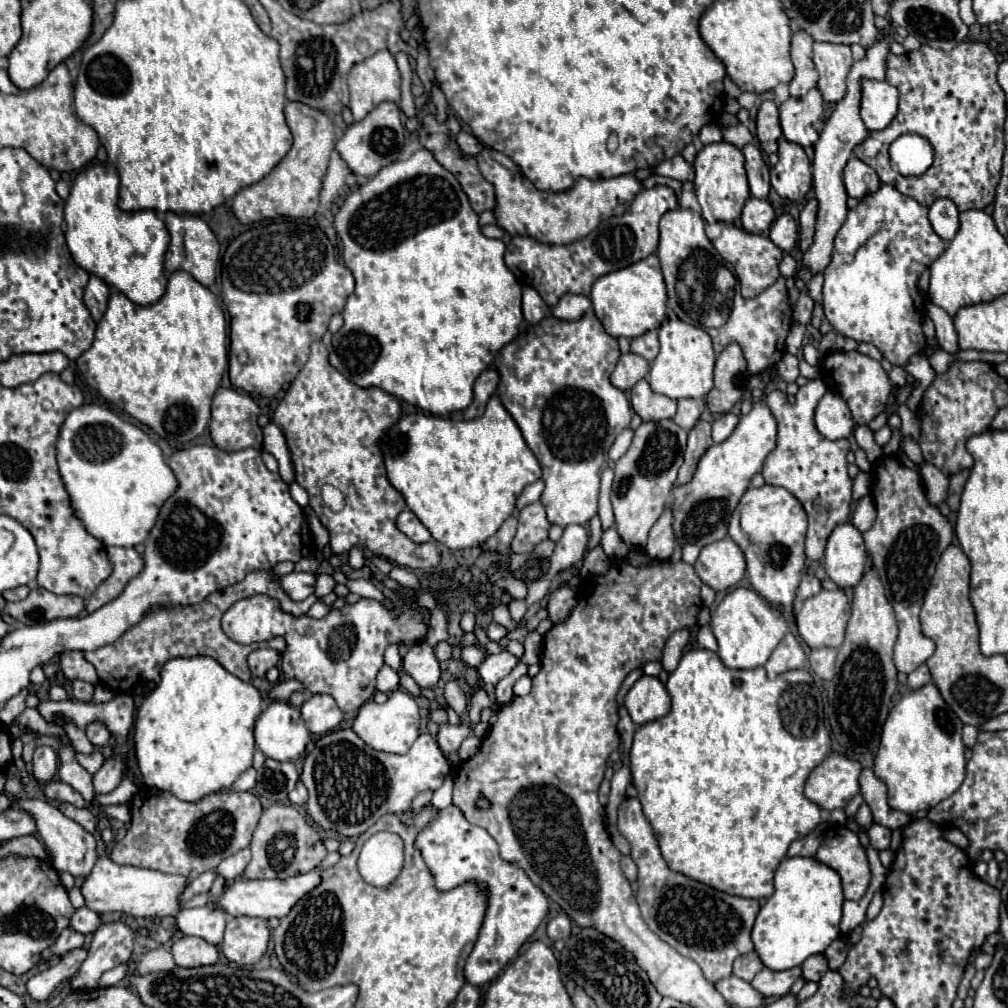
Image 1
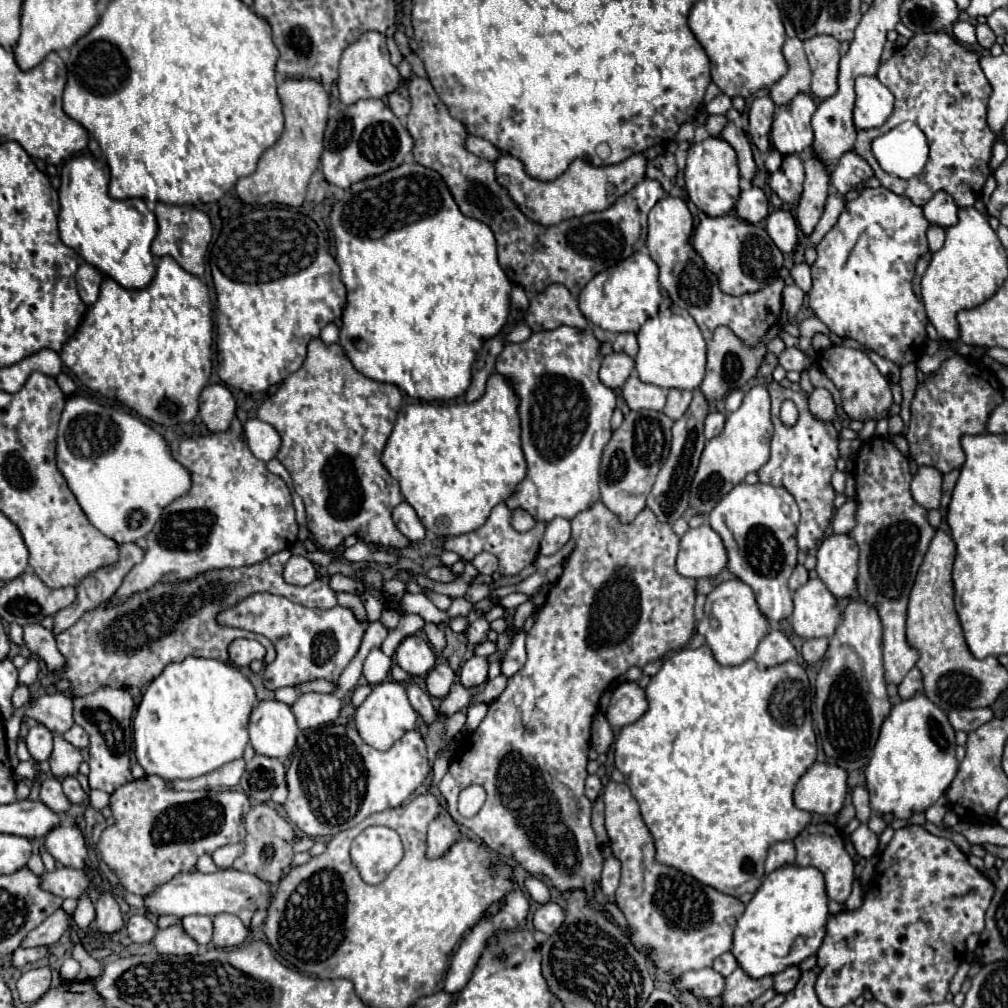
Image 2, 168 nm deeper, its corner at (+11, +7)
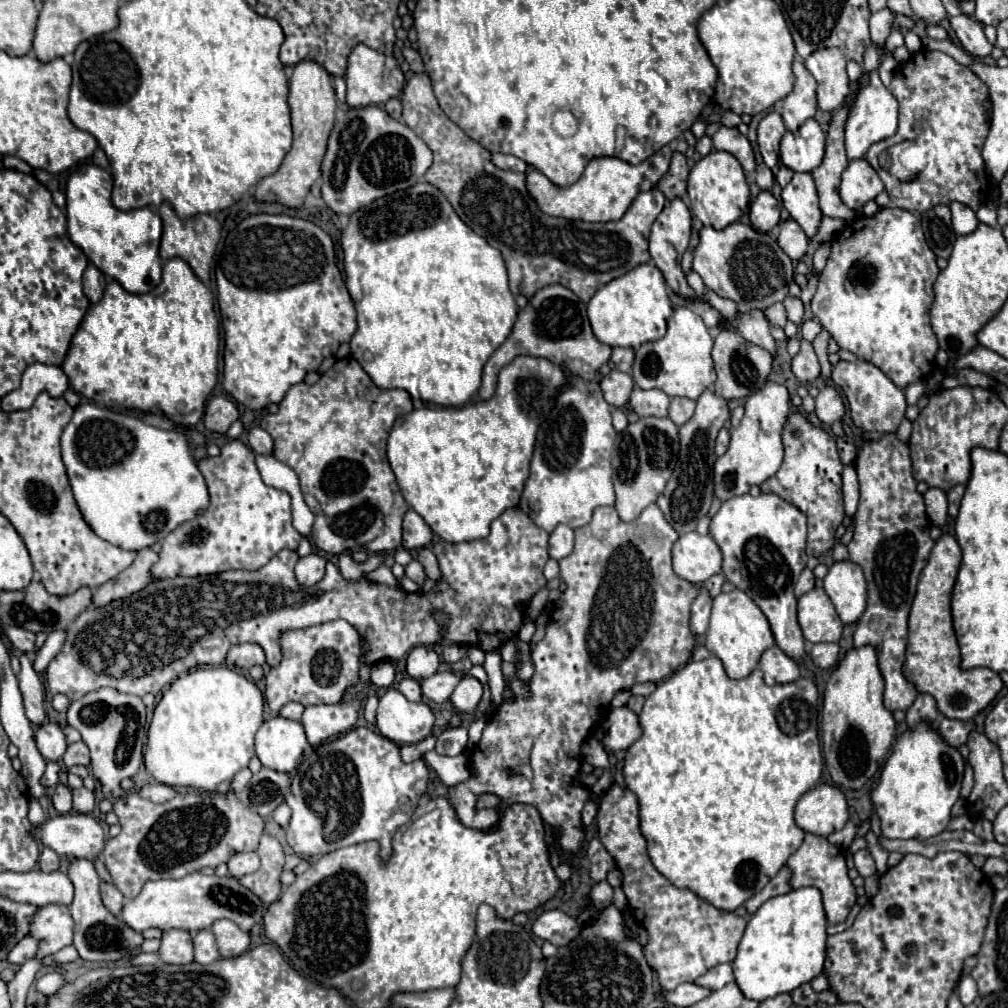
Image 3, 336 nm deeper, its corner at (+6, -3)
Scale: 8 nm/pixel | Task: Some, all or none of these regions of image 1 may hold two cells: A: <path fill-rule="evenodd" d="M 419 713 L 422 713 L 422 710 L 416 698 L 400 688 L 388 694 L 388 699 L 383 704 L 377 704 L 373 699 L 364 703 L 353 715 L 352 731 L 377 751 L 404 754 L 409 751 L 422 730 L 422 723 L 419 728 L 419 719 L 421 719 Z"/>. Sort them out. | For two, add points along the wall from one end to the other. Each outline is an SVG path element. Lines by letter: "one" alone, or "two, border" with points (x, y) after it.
A: one

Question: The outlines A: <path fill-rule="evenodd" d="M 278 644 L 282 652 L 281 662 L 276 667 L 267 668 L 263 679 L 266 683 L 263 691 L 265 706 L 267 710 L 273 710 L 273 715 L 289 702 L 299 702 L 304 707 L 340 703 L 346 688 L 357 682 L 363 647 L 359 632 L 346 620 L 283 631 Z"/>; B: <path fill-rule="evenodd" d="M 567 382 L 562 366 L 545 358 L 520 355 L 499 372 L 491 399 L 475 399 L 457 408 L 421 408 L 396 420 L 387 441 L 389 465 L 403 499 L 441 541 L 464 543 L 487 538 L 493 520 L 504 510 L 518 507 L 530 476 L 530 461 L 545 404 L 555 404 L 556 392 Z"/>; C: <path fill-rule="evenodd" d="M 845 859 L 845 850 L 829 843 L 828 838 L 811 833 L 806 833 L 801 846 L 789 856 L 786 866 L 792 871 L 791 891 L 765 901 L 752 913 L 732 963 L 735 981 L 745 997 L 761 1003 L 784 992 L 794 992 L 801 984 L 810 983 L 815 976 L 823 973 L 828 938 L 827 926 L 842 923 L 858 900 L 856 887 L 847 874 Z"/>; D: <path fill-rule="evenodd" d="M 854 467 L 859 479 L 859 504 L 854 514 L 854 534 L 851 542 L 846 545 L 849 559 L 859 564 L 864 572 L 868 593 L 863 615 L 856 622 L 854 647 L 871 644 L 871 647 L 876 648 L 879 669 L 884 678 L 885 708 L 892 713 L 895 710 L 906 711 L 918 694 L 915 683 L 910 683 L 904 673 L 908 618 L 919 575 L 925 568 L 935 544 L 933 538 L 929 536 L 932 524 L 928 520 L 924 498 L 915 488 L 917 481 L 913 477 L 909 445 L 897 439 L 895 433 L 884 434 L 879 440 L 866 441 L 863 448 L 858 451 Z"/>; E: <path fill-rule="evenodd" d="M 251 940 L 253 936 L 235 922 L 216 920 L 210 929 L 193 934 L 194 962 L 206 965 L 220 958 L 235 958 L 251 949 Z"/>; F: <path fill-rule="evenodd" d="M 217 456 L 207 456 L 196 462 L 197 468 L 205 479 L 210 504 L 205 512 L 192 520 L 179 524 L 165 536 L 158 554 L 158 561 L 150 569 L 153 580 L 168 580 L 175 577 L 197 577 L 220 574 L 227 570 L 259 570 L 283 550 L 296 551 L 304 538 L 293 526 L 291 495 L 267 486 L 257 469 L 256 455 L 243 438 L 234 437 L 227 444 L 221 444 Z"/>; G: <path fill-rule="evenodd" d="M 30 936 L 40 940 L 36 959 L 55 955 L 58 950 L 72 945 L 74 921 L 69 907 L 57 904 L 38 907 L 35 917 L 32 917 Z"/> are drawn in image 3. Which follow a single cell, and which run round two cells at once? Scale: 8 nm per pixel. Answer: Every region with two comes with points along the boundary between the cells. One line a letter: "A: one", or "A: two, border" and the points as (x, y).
A: one
B: one
C: two, border (791, 889), (813, 885), (821, 894), (822, 905), (828, 923)
D: one
E: two, border (210, 928), (216, 943), (221, 957)
F: one
G: one

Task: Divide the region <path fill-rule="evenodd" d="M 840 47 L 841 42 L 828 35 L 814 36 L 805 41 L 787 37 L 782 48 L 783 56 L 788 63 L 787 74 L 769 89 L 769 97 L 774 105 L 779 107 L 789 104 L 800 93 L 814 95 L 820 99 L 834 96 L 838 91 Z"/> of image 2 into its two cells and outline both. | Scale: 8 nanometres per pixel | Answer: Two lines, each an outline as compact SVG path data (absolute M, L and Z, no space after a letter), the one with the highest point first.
M828 35L803 41L803 50L811 68L811 95L825 99L838 91L840 47L841 42Z
M787 37L782 52L788 63L787 74L769 89L769 97L777 107L789 104L800 93L811 95L811 68L803 50L803 41L798 40L798 38Z

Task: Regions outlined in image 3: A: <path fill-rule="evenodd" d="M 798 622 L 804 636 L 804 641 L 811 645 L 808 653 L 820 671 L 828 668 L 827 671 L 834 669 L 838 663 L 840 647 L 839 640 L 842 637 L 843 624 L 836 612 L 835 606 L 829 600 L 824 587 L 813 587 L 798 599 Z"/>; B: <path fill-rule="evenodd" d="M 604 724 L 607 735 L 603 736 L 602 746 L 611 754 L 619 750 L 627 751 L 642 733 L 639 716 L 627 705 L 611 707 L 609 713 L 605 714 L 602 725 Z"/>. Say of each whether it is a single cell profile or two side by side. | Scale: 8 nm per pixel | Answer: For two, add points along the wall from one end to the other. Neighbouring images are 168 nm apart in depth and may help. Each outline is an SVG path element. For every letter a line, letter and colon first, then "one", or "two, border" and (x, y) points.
A: two, border (838, 643), (823, 641), (811, 645)
B: one

